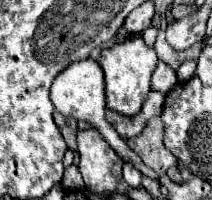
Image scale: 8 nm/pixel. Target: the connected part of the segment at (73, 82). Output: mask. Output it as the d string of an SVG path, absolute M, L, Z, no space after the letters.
M86 57L86 59L80 59L80 61L76 61L76 63L70 63L60 75L56 75L56 79L54 79L52 87L50 87L50 99L52 99L54 107L56 107L56 111L60 111L60 113L66 115L66 117L74 117L76 121L88 121L94 129L98 129L98 131L104 135L104 139L110 141L110 147L114 147L114 151L120 153L120 157L124 157L128 163L132 163L132 165L134 165L140 173L144 173L146 177L158 181L158 173L152 173L150 167L144 165L142 159L138 159L138 157L134 155L134 151L126 145L126 141L124 141L120 135L116 135L116 131L106 123L106 119L104 119L104 111L106 111L104 71L102 71L102 67L100 67L98 61Z

